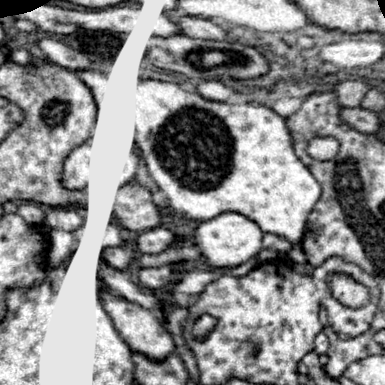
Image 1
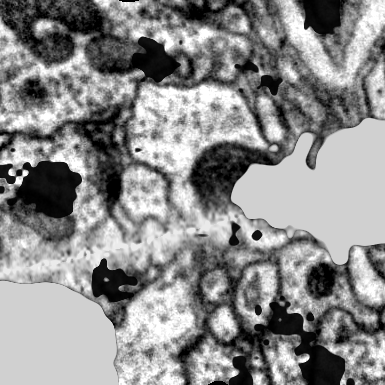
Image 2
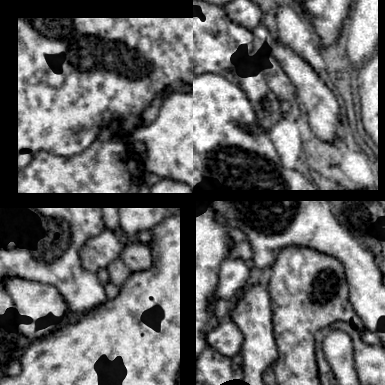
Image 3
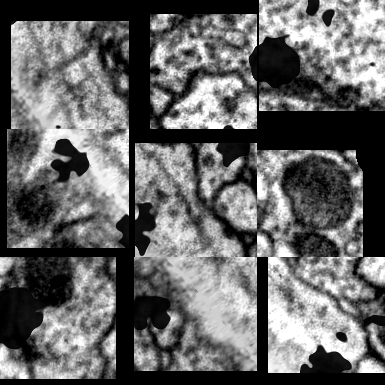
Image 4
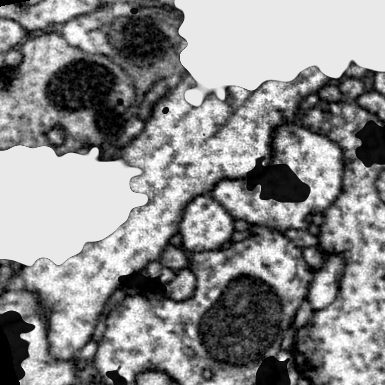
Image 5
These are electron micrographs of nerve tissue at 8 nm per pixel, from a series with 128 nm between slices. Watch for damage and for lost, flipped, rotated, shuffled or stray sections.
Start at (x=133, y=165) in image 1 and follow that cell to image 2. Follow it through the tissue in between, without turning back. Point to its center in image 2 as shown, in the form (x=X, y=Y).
(x=255, y=295)

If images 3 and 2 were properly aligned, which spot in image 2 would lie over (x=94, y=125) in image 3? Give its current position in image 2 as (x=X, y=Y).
(x=69, y=109)

